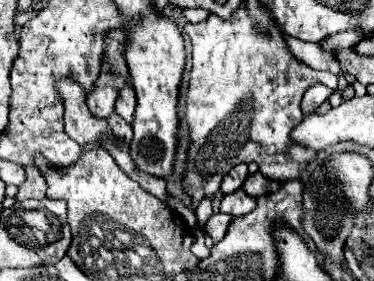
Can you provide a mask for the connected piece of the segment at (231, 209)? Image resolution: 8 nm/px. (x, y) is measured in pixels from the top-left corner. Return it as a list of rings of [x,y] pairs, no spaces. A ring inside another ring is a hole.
[[[238,189],[238,191],[230,193],[230,195],[224,195],[222,201],[220,201],[220,211],[228,213],[228,215],[234,215],[234,217],[246,215],[254,207],[256,207],[256,199],[246,195],[242,189]]]

